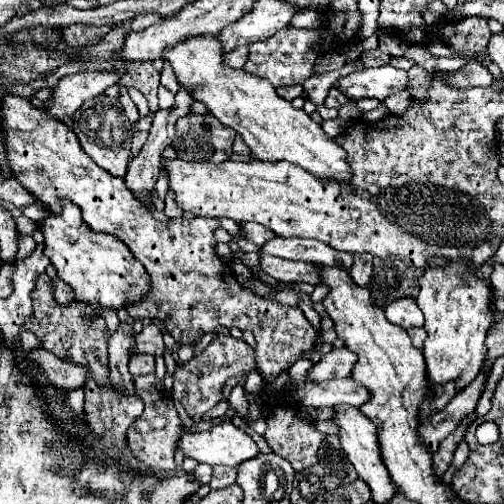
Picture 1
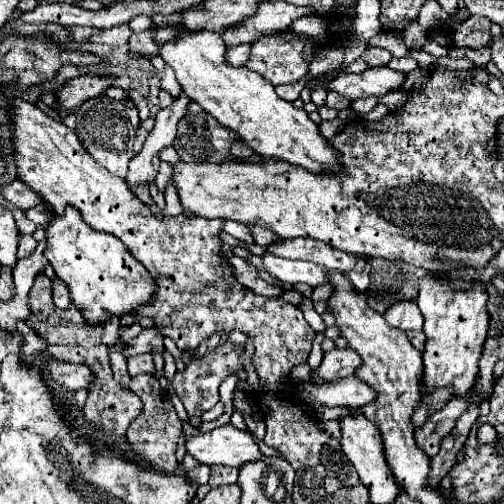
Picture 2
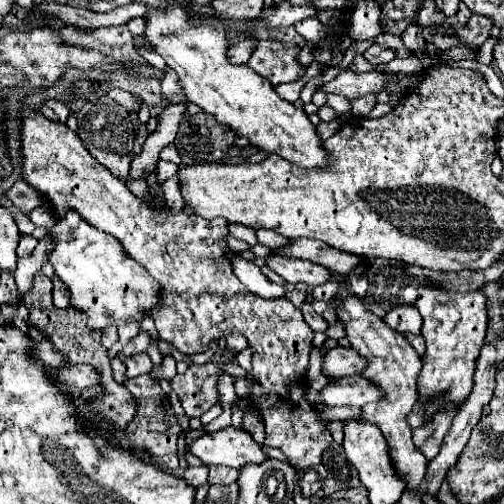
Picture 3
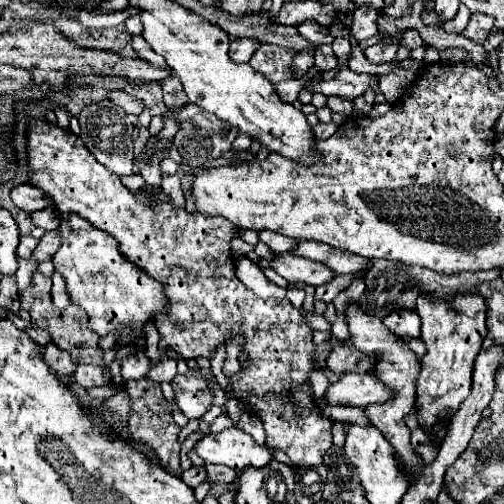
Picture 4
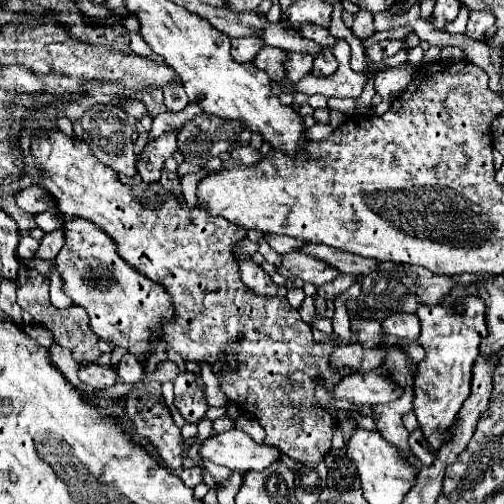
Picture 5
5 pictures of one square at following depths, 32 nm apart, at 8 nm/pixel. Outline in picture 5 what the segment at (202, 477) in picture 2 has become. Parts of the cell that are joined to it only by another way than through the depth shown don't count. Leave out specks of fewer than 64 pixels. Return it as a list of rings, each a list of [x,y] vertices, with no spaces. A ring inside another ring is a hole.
[[[194,466],[194,468],[186,468],[186,470],[180,470],[178,476],[180,476],[182,482],[184,482],[186,486],[190,486],[190,488],[194,488],[194,486],[198,486],[198,484],[202,482],[202,470],[200,470],[198,466]]]

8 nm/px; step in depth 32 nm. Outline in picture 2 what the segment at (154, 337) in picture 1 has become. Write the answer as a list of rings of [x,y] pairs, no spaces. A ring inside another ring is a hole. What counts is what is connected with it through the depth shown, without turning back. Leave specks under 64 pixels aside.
[[[156,328],[152,330],[142,330],[136,338],[132,338],[124,352],[124,356],[136,356],[136,354],[144,354],[144,352],[150,352],[150,350],[156,350],[156,352],[162,352],[162,336],[160,332],[156,332]]]

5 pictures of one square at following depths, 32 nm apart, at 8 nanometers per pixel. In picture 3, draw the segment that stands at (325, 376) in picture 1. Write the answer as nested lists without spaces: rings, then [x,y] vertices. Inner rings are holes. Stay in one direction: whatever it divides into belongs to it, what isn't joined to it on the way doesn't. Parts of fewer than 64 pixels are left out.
[[[336,346],[324,356],[322,372],[328,378],[342,378],[350,374],[360,374],[366,364],[366,358],[362,358],[352,346]]]

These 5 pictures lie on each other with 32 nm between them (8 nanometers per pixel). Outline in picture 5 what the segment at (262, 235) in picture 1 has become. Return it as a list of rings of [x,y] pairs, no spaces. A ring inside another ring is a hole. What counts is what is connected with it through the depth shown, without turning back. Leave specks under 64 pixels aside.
[[[268,236],[264,238],[278,254],[288,254],[290,250],[300,250],[304,248],[306,244],[302,240],[296,240],[296,238],[290,238],[290,236]]]

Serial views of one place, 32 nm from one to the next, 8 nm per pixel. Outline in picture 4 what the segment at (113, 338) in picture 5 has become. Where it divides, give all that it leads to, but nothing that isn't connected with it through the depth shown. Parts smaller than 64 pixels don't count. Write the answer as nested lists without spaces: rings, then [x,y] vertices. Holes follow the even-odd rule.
[[[68,216],[66,220],[62,220],[58,232],[62,236],[62,246],[60,246],[60,252],[56,252],[56,258],[52,258],[54,270],[64,278],[70,300],[88,312],[88,326],[100,336],[112,334],[116,338],[116,342],[138,346],[140,344],[138,340],[142,336],[146,336],[144,326],[148,322],[154,322],[158,314],[166,314],[168,296],[164,294],[164,288],[156,280],[152,280],[146,272],[136,268],[136,264],[132,264],[124,256],[120,256],[116,240],[112,236],[108,236],[106,232],[94,228],[88,220],[84,220],[80,216]],[[120,328],[132,328],[132,332],[126,340],[120,338]]]

